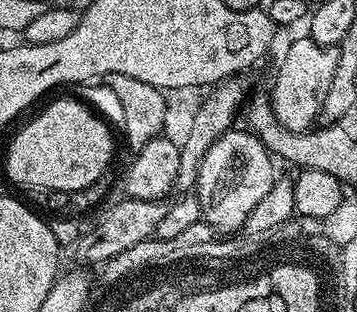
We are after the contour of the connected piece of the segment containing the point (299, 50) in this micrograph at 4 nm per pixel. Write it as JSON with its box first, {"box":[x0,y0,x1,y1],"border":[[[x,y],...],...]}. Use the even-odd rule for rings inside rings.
{"box":[268,34,337,132],"border":[[[306,34],[287,46],[274,72],[274,85],[268,89],[270,105],[280,126],[290,132],[309,132],[315,127],[322,114],[324,94],[328,94],[328,86],[336,71],[337,57],[337,47],[320,46],[320,42],[310,39]]]}

